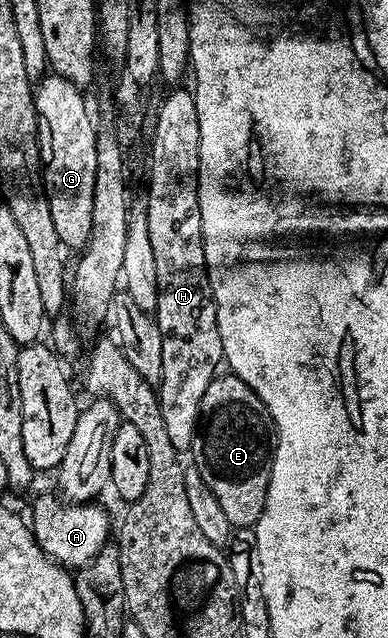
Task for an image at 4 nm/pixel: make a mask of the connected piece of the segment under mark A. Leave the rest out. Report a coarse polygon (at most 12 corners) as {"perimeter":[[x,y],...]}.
{"perimeter":[[40,495],[30,521],[38,544],[68,569],[108,543],[96,503]]}

